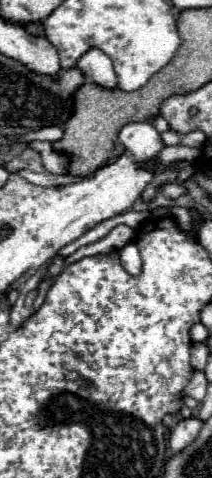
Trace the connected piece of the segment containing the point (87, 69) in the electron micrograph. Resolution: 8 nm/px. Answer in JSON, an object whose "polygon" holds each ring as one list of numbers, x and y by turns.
{"polygon":[[90,48,78,60,78,68,94,84,102,84,104,88,114,88,116,86,116,74,114,74,114,68,112,68,112,60,98,48]]}

